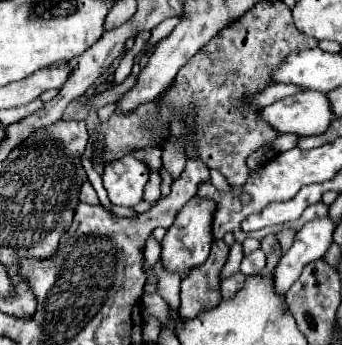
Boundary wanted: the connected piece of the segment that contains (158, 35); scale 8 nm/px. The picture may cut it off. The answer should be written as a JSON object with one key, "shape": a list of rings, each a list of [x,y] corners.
{"shape":[[[171,17],[167,18],[162,23],[160,23],[158,26],[156,26],[152,31],[151,31],[151,37],[146,43],[147,46],[147,53],[148,50],[151,49],[152,45],[155,45],[160,39],[163,39],[164,37],[168,36],[171,32],[172,29],[180,22],[180,17]]]}

